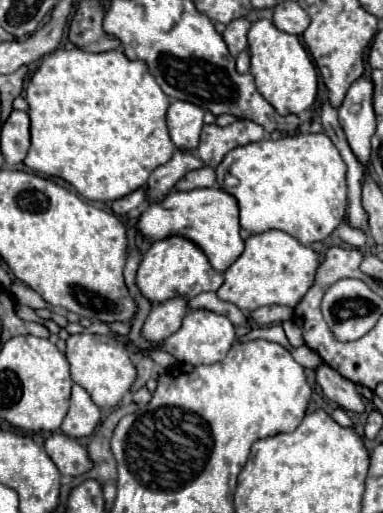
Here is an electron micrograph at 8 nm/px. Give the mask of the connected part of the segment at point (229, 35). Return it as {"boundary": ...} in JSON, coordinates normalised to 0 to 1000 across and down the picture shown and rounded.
{"boundary":[[[640,33],[614,37],[593,49],[593,57],[582,64],[582,76],[587,76],[587,84],[598,92],[598,103],[608,111],[619,111],[619,103],[645,96],[645,60],[650,60],[650,53],[655,53],[655,45]]]}

